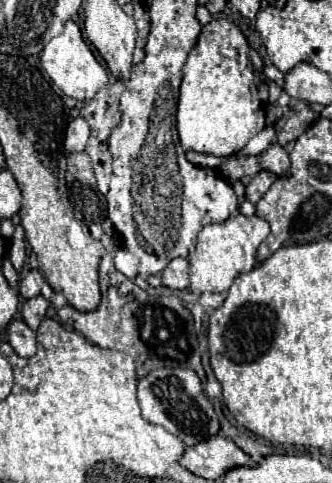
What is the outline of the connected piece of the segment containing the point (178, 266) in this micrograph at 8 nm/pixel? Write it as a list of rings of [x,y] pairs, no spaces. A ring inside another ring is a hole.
[[[182,257],[172,259],[162,271],[162,287],[182,291],[188,287],[188,261]]]

